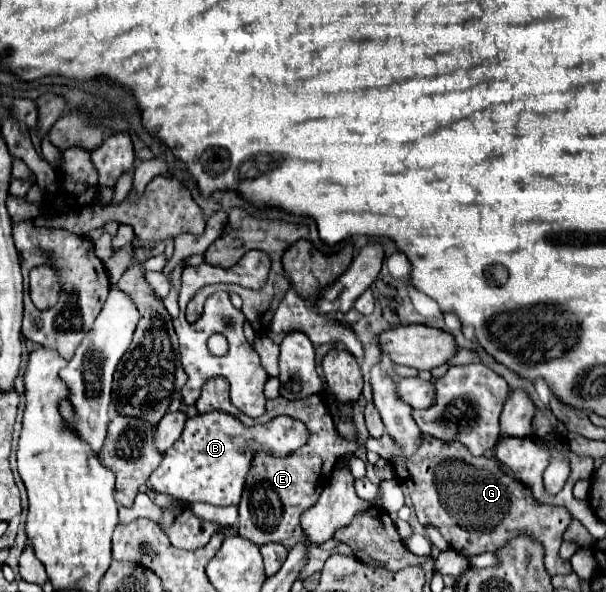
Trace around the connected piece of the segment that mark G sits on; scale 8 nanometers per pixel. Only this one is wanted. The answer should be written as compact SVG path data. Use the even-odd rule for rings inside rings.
M423 437L421 447L417 449L417 453L409 459L409 461L401 461L397 459L393 467L395 467L395 476L400 484L404 485L409 481L409 485L404 485L409 489L411 501L413 501L413 509L417 513L417 519L423 527L433 525L439 529L439 533L443 535L443 539L465 559L473 557L473 555L481 555L485 551L497 551L503 545L507 545L511 539L519 537L519 535L529 535L531 539L539 541L545 549L545 569L549 575L567 575L571 573L571 563L569 561L561 561L559 557L559 547L563 543L563 533L571 523L571 513L565 507L551 507L551 505L537 505L531 497L529 491L519 485L517 481L513 481L513 477L509 477L507 473L503 473L497 465L497 461L493 457L475 457L471 455L461 443L453 441L453 443L445 443L439 439L429 439Z

